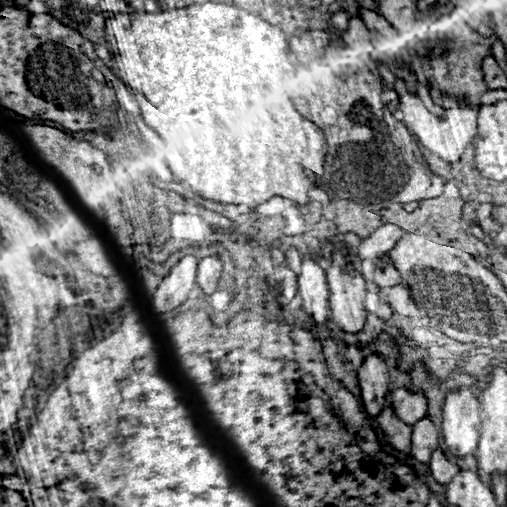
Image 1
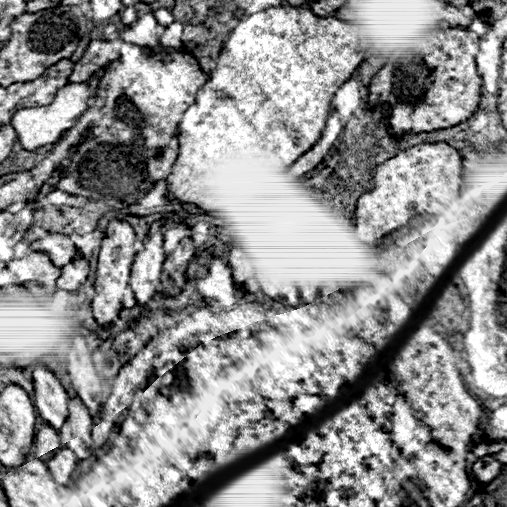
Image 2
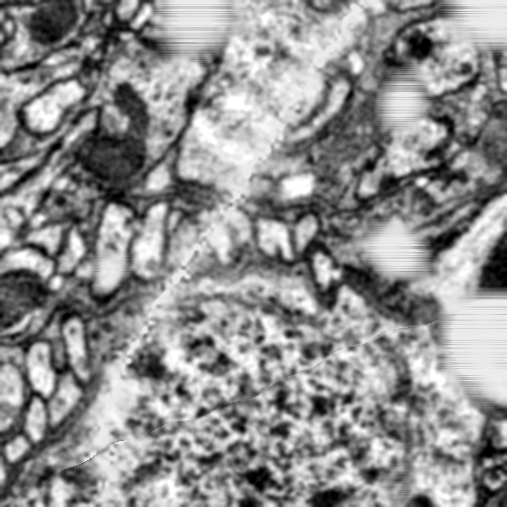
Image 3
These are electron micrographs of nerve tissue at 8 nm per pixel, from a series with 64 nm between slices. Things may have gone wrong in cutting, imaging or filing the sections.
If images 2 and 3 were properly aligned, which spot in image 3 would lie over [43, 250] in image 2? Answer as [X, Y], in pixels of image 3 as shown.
[43, 241]

